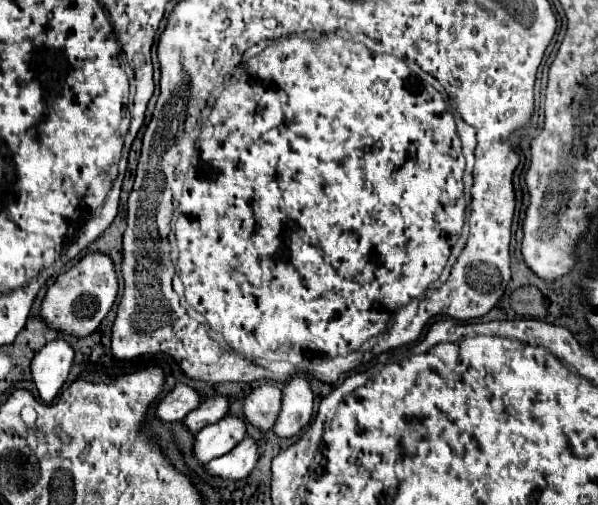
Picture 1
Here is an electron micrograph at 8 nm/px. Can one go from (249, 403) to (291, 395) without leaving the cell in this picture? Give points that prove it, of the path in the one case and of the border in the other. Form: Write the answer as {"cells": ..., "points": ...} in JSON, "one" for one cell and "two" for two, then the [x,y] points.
{"cells":"two","points":[[273,431],[274,424],[276,424],[276,420],[278,420],[278,416],[281,410],[282,386]]}

